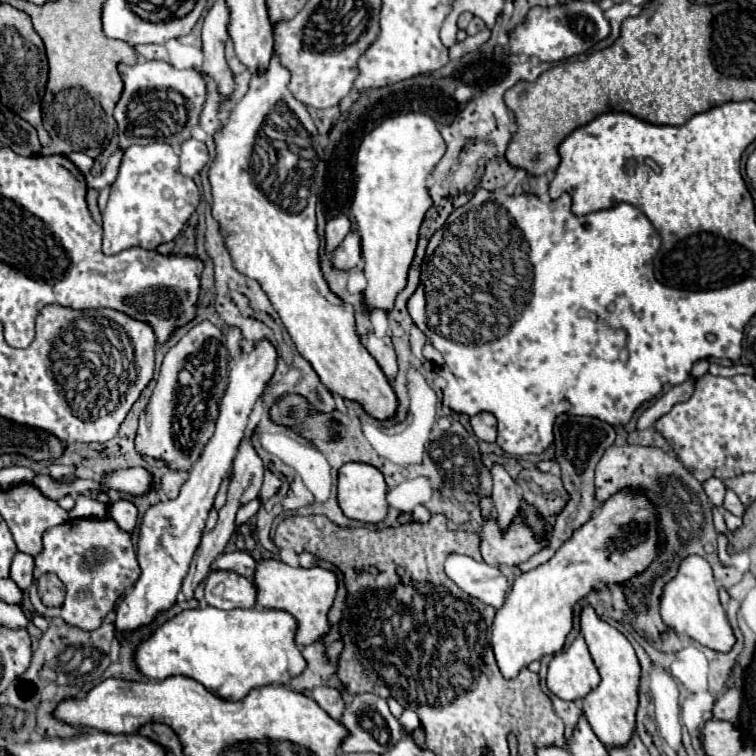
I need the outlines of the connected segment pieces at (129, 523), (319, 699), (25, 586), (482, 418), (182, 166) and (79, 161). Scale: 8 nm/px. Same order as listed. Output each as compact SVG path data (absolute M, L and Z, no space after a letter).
M117 500L109 506L109 518L115 520L121 530L127 530L131 534L137 526L137 508L127 500Z
M319 686L311 690L311 698L333 718L339 720L343 710L345 710L345 702L341 696L341 690L337 688L329 688L329 686Z
M17 552L11 564L11 578L15 580L15 584L21 590L29 590L31 582L33 582L33 556Z
M481 412L477 416L471 418L471 426L473 426L473 432L479 440L485 440L485 442L495 442L497 438L497 420L493 414L489 412Z
M193 138L185 140L181 144L181 154L179 154L179 172L183 176L195 176L199 174L199 170L207 164L209 160L209 154L207 154L207 148L203 142L197 142Z
M71 152L67 158L69 158L71 162L75 162L75 166L77 166L83 174L89 174L91 168L93 168L93 164L95 164L93 158L87 158L87 156L81 154L81 152Z

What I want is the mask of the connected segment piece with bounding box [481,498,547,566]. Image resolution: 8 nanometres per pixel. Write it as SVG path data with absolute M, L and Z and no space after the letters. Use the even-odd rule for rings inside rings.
M483 498L481 510L485 516L483 524L483 540L481 540L481 554L483 560L491 566L513 566L529 560L533 554L537 554L543 546L547 546L547 538L537 542L527 528L527 524L517 516L515 522L507 528L503 534L495 522L493 512L493 500Z

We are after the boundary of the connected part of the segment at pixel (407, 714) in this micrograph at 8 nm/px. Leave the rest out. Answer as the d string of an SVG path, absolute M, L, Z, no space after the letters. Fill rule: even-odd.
M405 710L405 712L401 714L399 722L401 722L401 726L403 726L403 730L405 730L407 734L413 734L413 730L419 728L419 718L417 718L417 714L415 714L413 710Z

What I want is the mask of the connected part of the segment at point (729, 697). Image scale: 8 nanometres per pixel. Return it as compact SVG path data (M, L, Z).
M729 688L715 700L713 718L735 722L739 716L739 706L741 706L741 692L737 688Z

